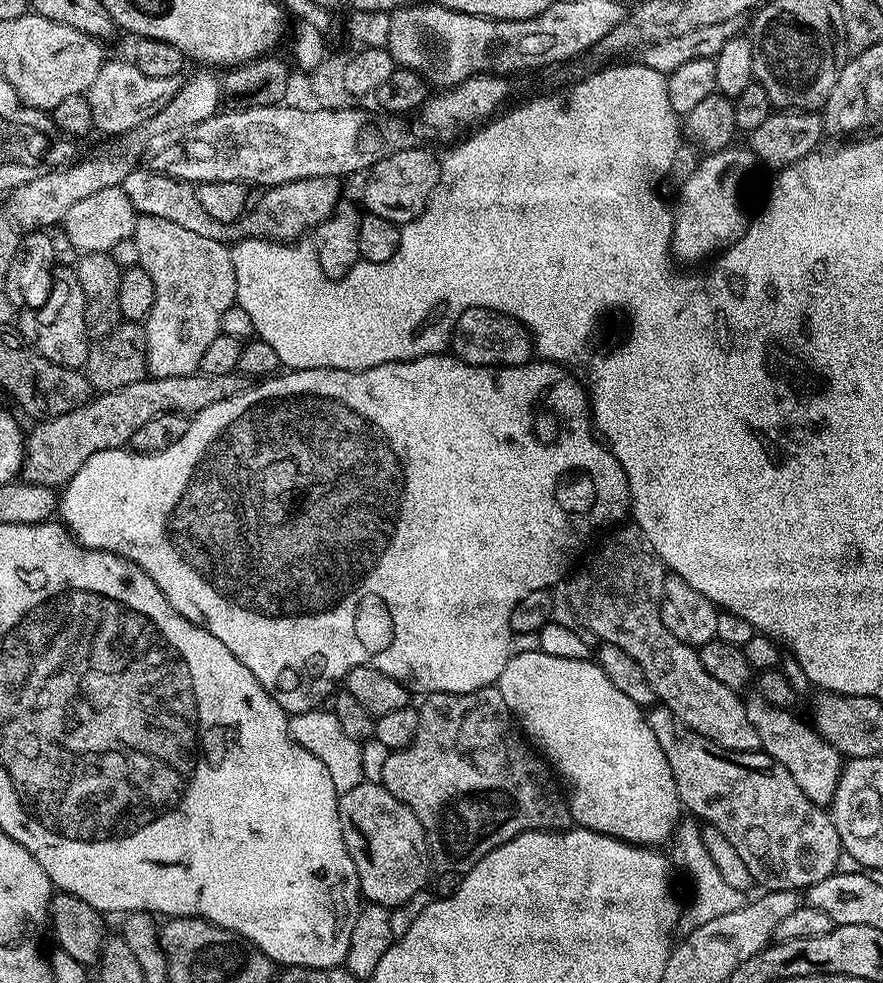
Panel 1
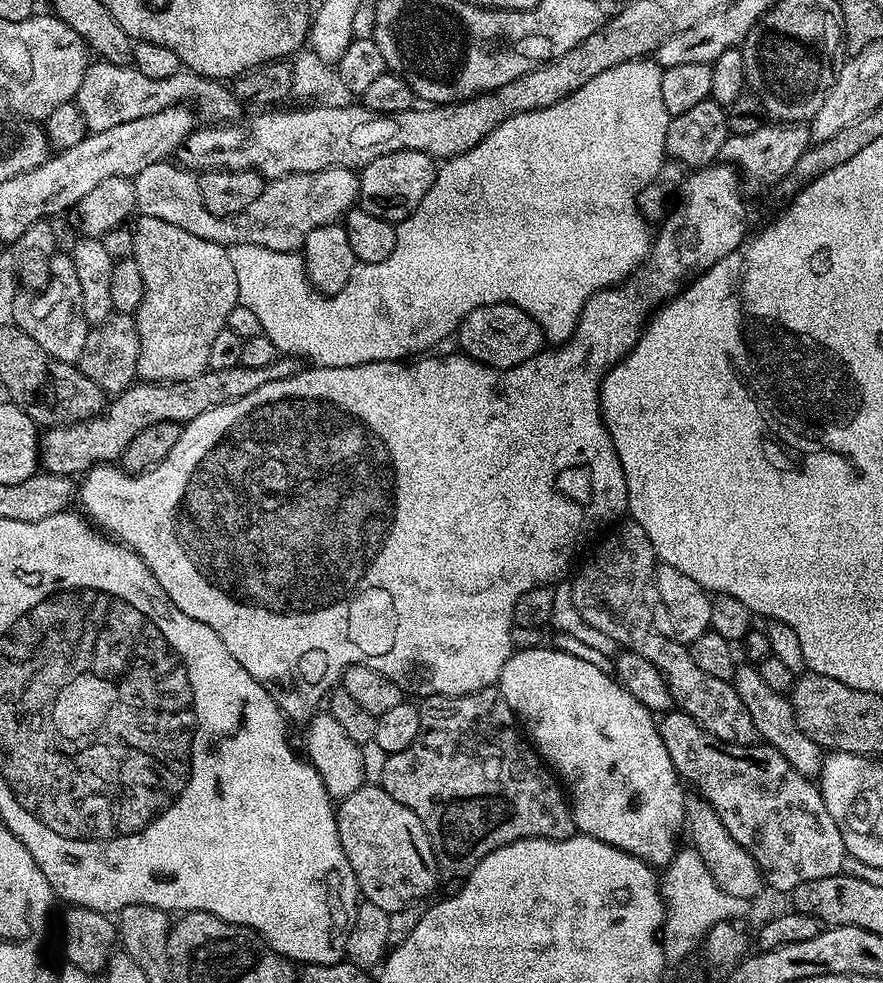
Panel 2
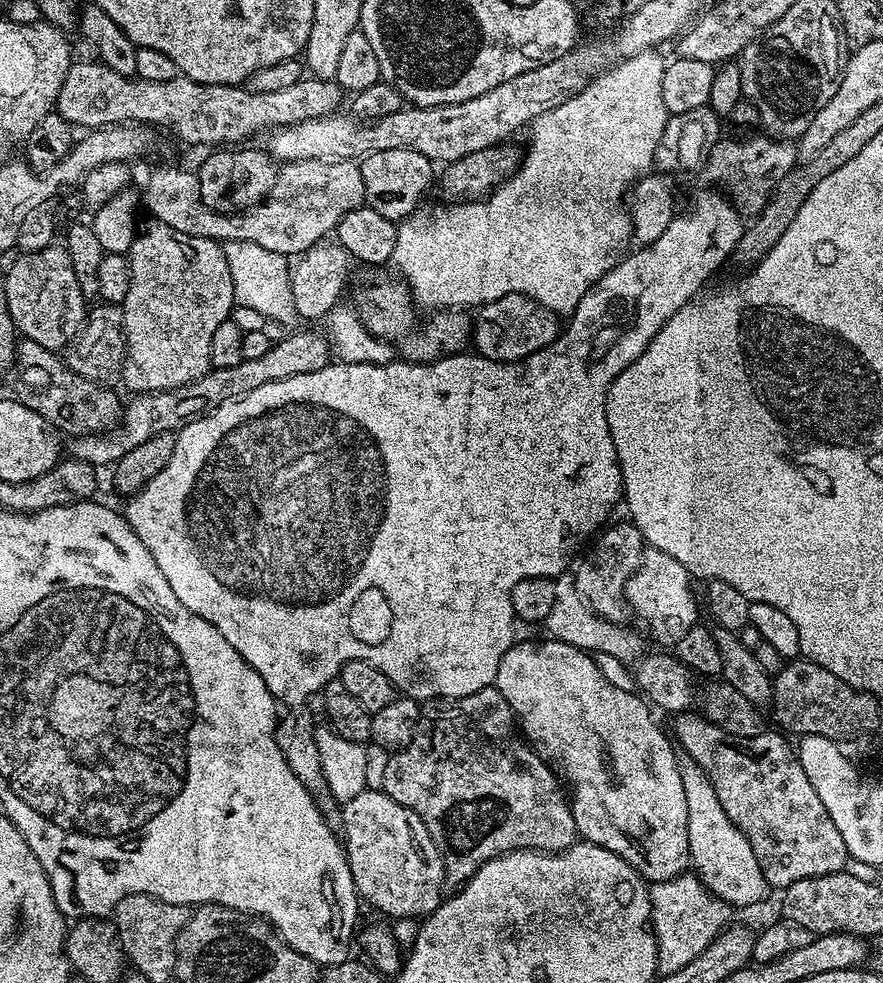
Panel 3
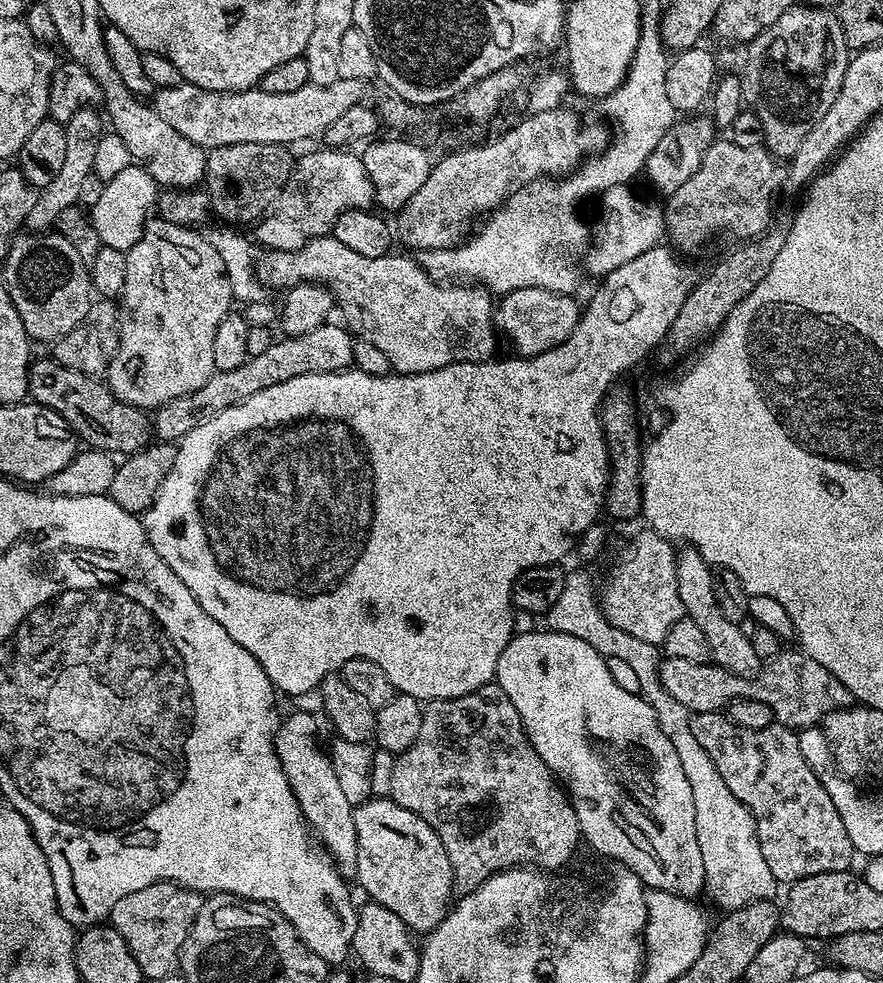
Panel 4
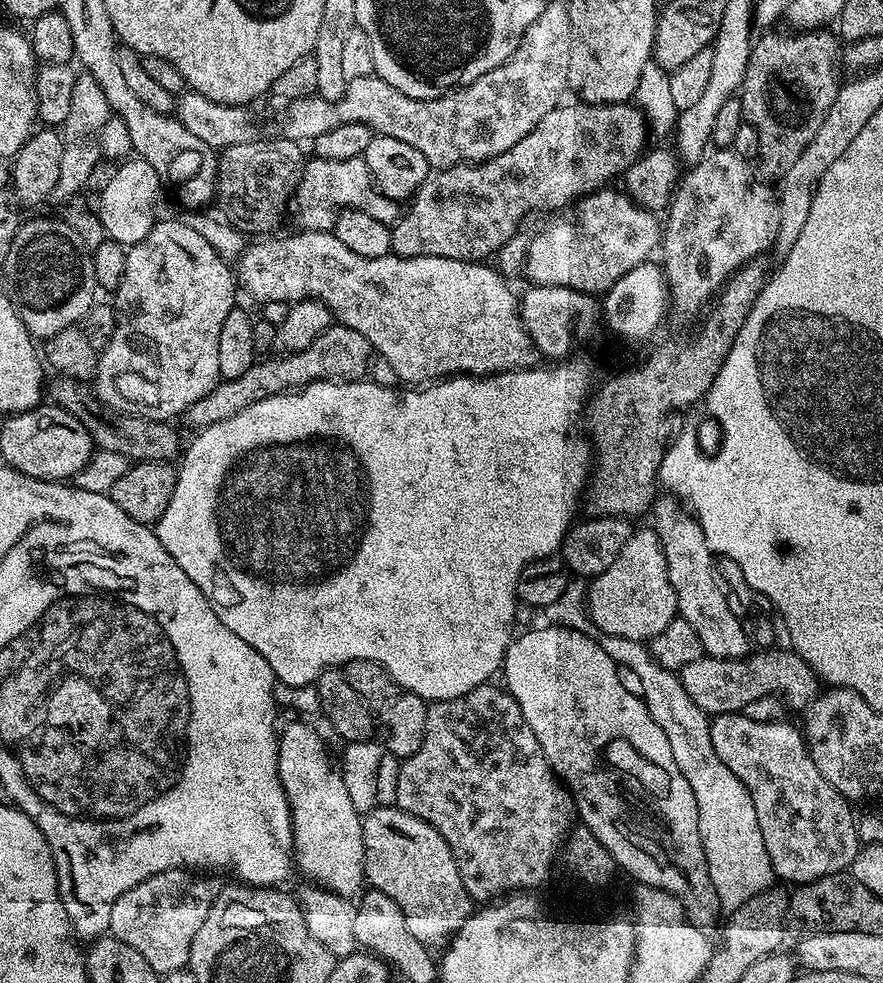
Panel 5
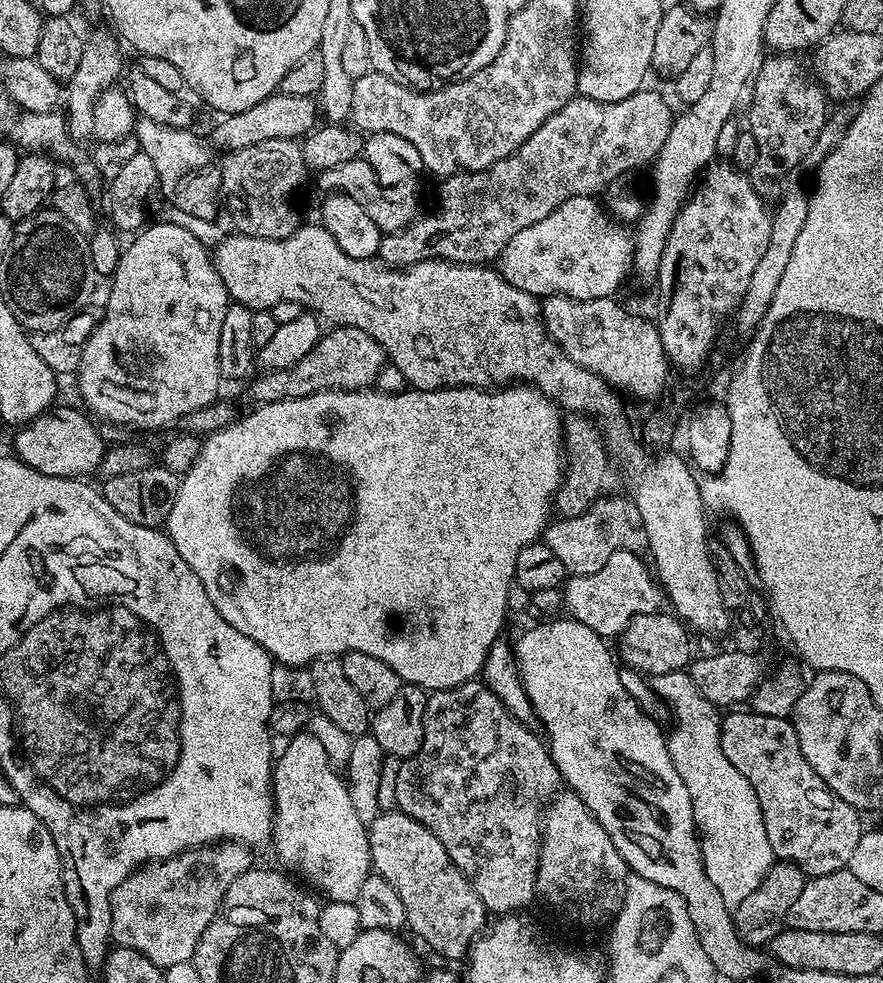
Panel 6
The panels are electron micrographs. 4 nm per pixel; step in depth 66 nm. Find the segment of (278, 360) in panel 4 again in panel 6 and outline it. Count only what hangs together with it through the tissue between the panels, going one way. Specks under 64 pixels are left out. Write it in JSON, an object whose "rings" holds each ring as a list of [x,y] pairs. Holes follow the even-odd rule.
{"rings":[[[336,326],[328,331],[321,335],[320,340],[314,346],[314,350],[310,354],[306,354],[306,358],[302,358],[302,362],[294,362],[294,366],[290,366],[281,372],[260,374],[260,377],[252,384],[252,396],[256,399],[257,405],[273,404],[279,400],[306,398],[315,392],[363,392],[375,385],[372,383],[379,378],[380,371],[386,368],[384,348],[378,346],[378,342],[374,342],[374,338],[370,338],[370,334],[366,334],[366,330]]]}

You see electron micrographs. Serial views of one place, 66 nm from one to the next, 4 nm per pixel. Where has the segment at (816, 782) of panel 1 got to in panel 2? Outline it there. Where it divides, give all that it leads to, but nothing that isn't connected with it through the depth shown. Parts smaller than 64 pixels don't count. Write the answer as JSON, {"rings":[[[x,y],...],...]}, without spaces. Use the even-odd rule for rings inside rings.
{"rings":[[[741,663],[737,667],[736,673],[732,675],[730,681],[732,689],[742,698],[742,706],[746,706],[746,711],[750,713],[750,718],[754,718],[754,726],[758,730],[760,740],[769,744],[771,748],[776,748],[794,766],[794,770],[801,772],[803,776],[816,778],[820,775],[822,763],[822,749],[807,736],[802,734],[798,722],[792,713],[791,699],[783,692],[775,692],[770,685],[762,678],[762,674],[756,666]]]}

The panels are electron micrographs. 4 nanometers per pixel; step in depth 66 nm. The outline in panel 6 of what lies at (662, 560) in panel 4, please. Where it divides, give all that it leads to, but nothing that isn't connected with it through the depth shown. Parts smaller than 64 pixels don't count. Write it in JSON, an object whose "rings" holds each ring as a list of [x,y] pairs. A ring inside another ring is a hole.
{"rings":[[[618,550],[606,558],[602,570],[594,574],[568,576],[563,585],[563,607],[571,619],[590,626],[594,634],[605,638],[619,637],[634,618],[661,611],[666,597],[643,555]],[[648,567],[648,568],[647,568]],[[661,603],[661,604],[660,604]]]}

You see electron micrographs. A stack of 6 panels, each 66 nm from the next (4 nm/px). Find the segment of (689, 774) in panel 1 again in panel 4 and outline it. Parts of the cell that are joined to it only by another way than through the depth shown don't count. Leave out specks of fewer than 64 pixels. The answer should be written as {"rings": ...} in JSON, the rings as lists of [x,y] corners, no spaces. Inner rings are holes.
{"rings":[[[719,711],[695,713],[692,717],[692,733],[698,738],[698,746],[710,754],[710,762],[714,762],[718,774],[722,774],[722,782],[730,786],[738,802],[752,811],[758,846],[762,846],[762,858],[766,858],[766,866],[770,866],[770,874],[774,874],[777,882],[787,886],[795,880],[810,878],[810,874],[846,872],[853,867],[854,849],[850,834],[846,834],[846,826],[842,826],[842,818],[838,810],[834,810],[830,794],[826,794],[806,758],[802,758],[802,746],[798,746],[798,735],[793,729],[774,722],[762,730],[750,730],[738,726],[735,720]]]}

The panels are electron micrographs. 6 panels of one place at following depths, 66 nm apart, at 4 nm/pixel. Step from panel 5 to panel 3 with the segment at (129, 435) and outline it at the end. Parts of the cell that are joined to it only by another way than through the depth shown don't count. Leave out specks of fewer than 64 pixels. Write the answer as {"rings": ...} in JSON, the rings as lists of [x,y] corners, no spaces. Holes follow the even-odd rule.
{"rings":[[[21,339],[16,345],[14,376],[20,379],[18,399],[30,410],[42,414],[61,433],[69,437],[97,436],[100,432],[111,432],[121,423],[122,400],[115,396],[111,387],[90,382],[82,374],[74,374],[55,351],[38,346],[38,342]]]}

